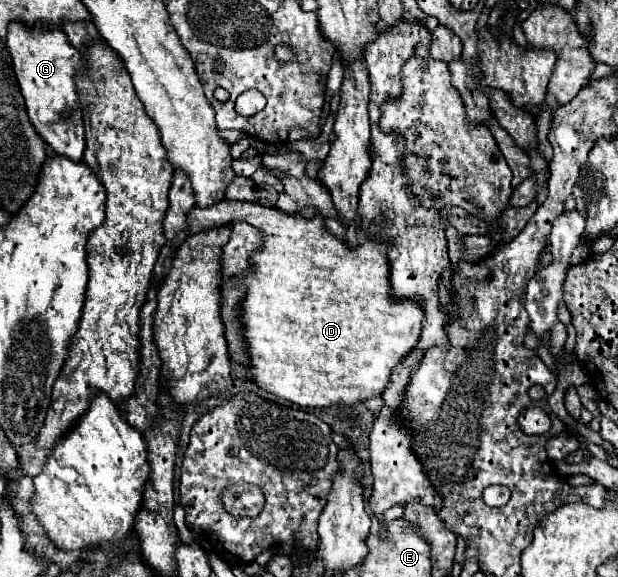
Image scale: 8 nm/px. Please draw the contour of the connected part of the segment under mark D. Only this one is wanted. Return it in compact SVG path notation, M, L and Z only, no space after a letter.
M222 200L214 206L208 206L208 208L194 208L190 210L190 218L186 220L188 222L188 232L194 234L194 232L202 232L202 230L210 230L210 228L218 228L218 226L228 226L232 222L248 222L250 226L254 226L256 230L262 230L262 246L250 256L250 274L246 274L244 282L238 284L234 280L234 286L244 286L246 290L246 296L242 298L242 324L246 324L246 346L250 346L250 380L270 392L270 394L276 394L284 400L290 400L298 406L304 406L304 408L324 408L324 406L330 406L330 404L346 404L346 406L352 406L356 400L358 402L364 402L366 398L370 396L380 396L382 390L386 388L388 380L390 380L390 374L394 370L394 366L416 346L418 338L420 338L420 324L422 324L422 306L418 302L410 302L410 300L404 300L404 302L396 302L392 300L390 296L390 284L388 284L388 260L386 260L386 244L374 244L370 240L362 242L358 248L354 250L348 250L348 246L332 236L330 232L324 230L324 224L322 224L322 216L314 216L314 218L302 218L302 216L288 216L276 208L266 208L266 206L260 206L258 202L236 202L236 200Z

